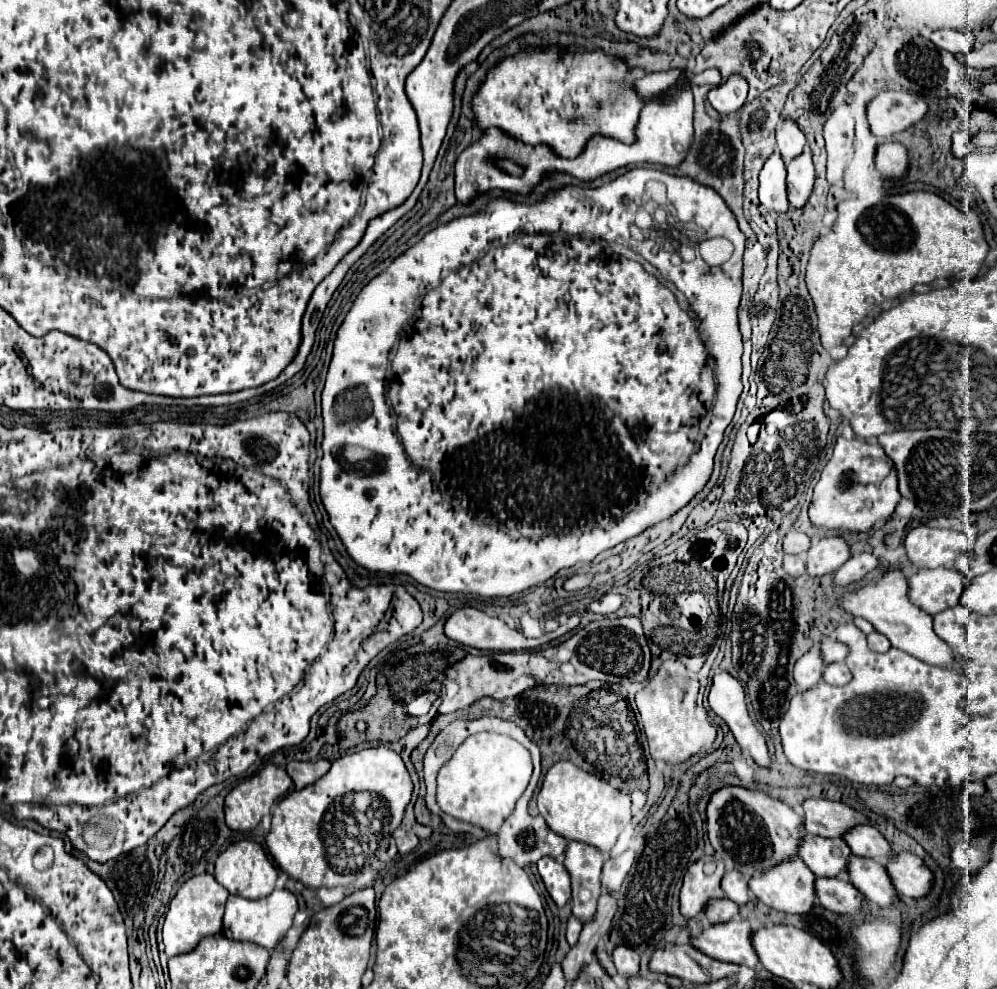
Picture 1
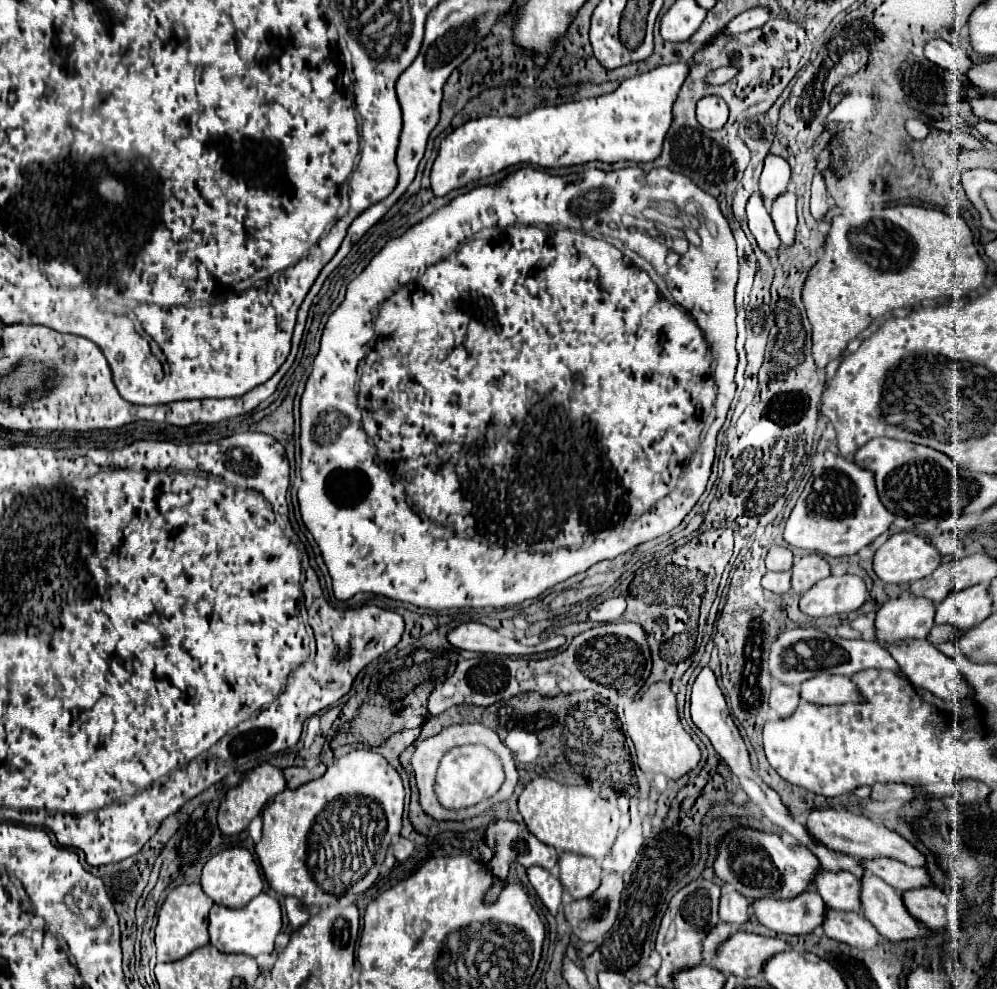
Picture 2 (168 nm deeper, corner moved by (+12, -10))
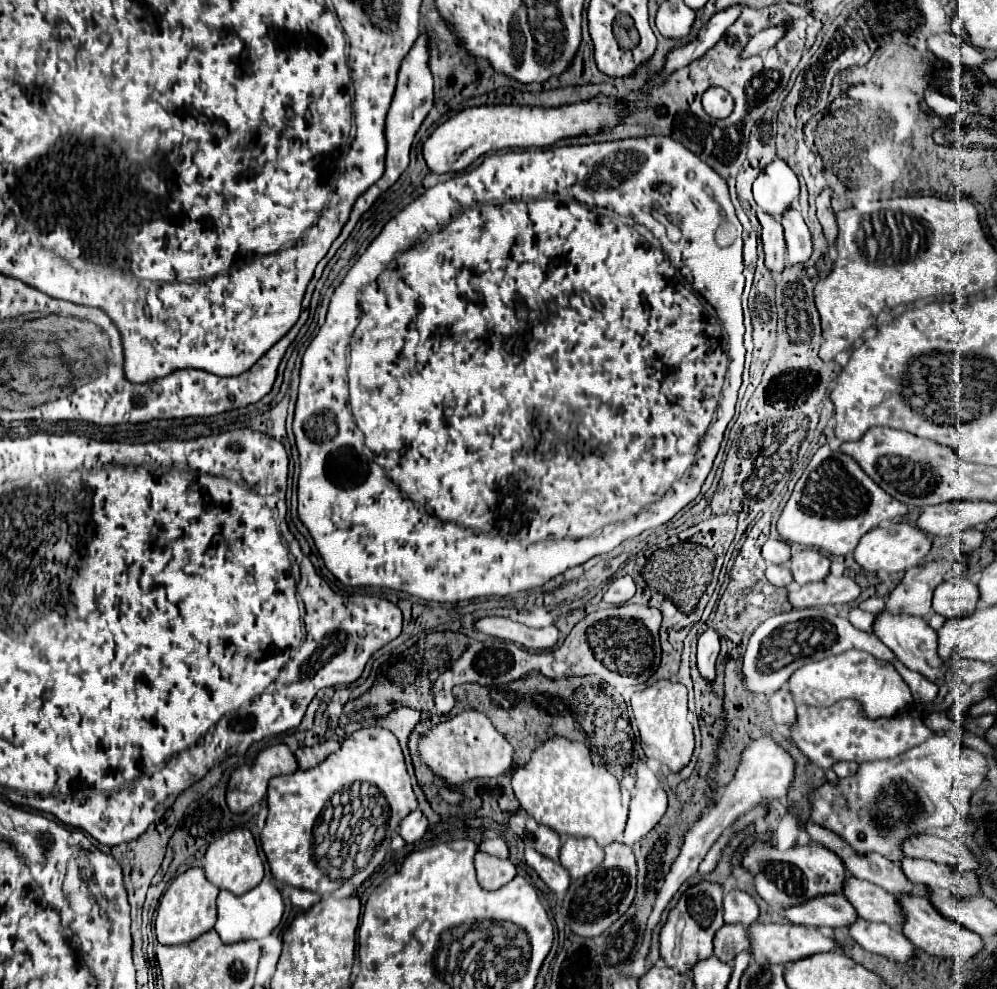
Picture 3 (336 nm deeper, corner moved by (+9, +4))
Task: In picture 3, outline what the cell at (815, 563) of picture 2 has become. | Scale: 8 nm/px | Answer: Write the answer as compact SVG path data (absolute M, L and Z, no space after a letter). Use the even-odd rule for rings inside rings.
M801 550L791 558L791 572L797 584L823 580L829 574L831 560L819 550Z

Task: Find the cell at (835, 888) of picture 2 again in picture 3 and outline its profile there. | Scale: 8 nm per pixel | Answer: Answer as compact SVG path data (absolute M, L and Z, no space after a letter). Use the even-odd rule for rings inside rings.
M847 876L843 884L843 894L849 898L853 908L861 918L873 920L873 922L887 922L889 926L901 926L903 916L897 904L897 898L883 890L881 886L875 886L873 882L859 880L853 876Z

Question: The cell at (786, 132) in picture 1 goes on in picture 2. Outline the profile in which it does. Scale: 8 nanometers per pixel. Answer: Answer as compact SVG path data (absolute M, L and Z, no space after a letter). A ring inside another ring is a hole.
M768 156L758 182L758 192L764 198L764 206L772 208L772 200L782 196L790 186L790 166L780 156Z

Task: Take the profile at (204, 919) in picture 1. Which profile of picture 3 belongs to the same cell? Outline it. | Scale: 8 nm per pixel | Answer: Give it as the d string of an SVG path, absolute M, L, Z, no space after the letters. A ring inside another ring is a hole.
M189 868L181 876L177 876L167 892L161 896L159 910L157 910L157 920L155 920L155 932L157 940L167 946L175 944L185 944L197 938L199 934L207 932L213 928L215 918L217 918L217 906L215 898L219 894L219 888L213 886L207 878L203 868Z

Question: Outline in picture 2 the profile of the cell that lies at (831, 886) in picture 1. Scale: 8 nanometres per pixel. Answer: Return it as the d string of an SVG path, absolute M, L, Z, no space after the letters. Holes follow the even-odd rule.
M828 910L826 920L824 920L824 932L838 942L844 942L852 948L860 950L872 950L880 944L880 934L878 930L860 914L854 912L838 912L838 910Z

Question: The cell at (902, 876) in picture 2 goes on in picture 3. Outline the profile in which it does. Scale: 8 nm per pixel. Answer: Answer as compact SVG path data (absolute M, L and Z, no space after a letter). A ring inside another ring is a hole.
M901 858L899 866L903 868L903 874L909 878L909 882L949 890L957 898L979 894L979 880L973 872L961 872L953 866L943 866L919 858Z

